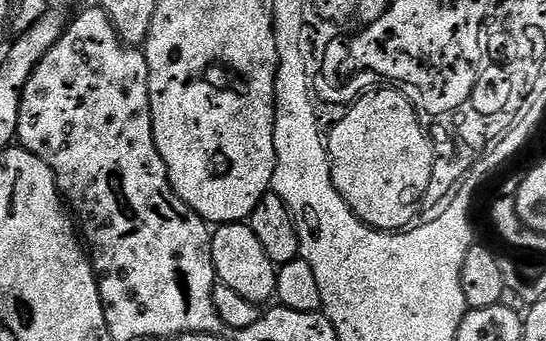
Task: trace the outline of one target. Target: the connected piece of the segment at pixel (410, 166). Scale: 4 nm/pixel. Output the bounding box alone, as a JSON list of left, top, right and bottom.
[330,87,432,233]

